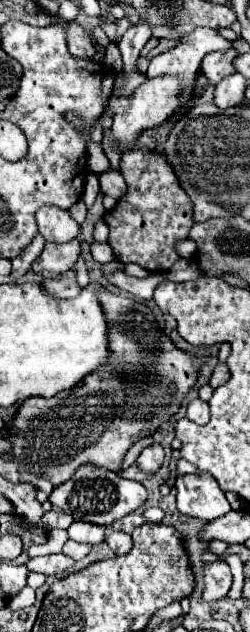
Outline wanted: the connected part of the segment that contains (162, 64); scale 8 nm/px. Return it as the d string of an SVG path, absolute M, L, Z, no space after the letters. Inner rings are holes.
M195 28L191 34L183 36L181 42L175 48L171 48L171 50L155 56L155 58L151 58L151 64L149 64L149 70L147 70L147 80L163 78L163 76L177 78L181 82L181 92L179 92L177 100L183 106L191 98L191 92L193 92L191 82L195 80L195 76L199 72L199 66L201 66L201 60L205 58L205 54L215 52L215 50L231 50L231 48L233 48L233 42L223 38L217 30L213 30L213 28Z

